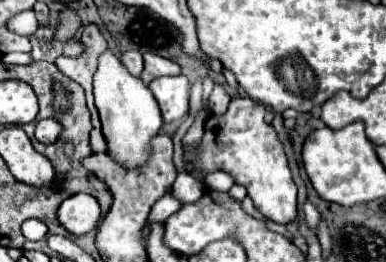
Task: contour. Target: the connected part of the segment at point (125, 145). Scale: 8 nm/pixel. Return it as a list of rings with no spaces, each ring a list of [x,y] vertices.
[[[110,49],[98,57],[98,69],[94,73],[94,99],[104,137],[108,141],[108,153],[126,167],[144,165],[150,155],[150,139],[162,127],[160,107],[152,91],[138,77],[132,77],[126,71],[126,67]]]

